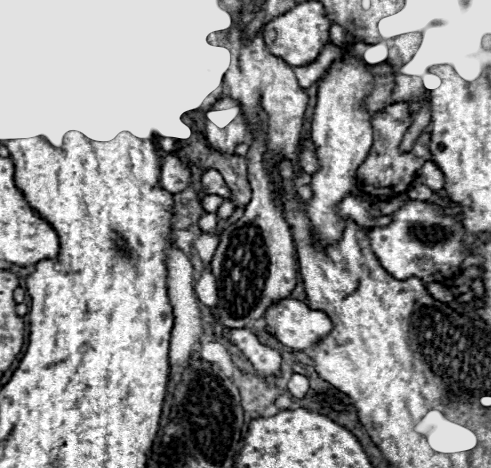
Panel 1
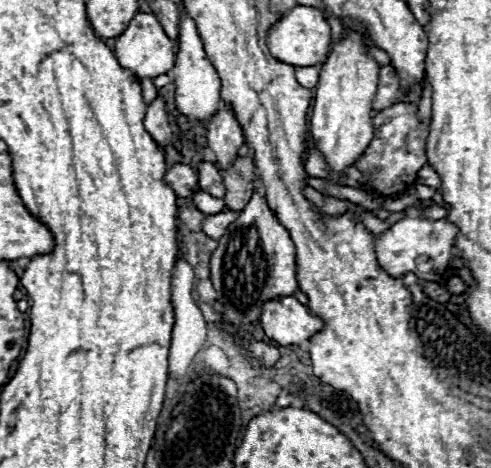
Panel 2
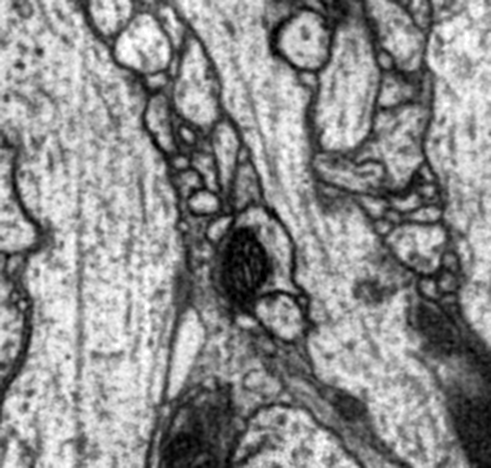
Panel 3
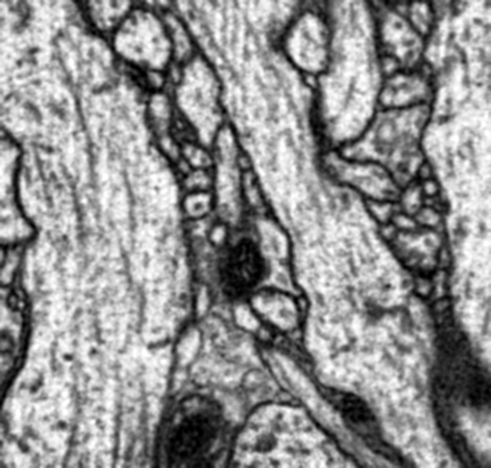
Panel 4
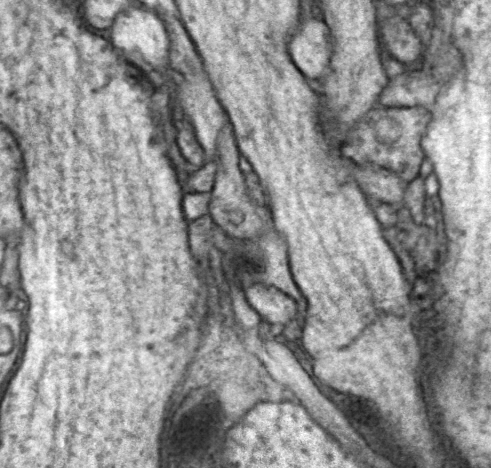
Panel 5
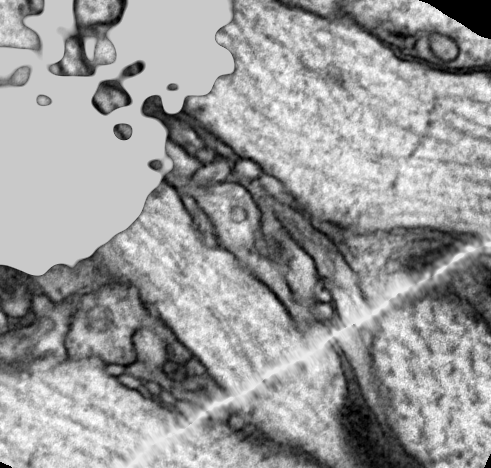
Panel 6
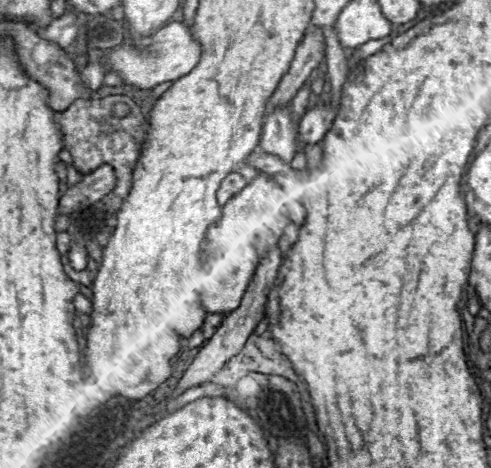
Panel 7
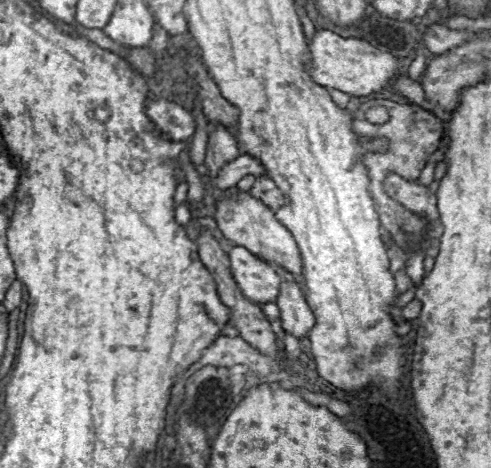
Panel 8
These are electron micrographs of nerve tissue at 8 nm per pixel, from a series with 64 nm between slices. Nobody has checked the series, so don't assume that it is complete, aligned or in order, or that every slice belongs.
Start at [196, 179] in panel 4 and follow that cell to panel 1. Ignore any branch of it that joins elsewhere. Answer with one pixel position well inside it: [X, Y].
[175, 176]

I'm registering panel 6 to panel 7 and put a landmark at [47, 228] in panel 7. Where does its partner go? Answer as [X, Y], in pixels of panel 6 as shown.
[169, 416]

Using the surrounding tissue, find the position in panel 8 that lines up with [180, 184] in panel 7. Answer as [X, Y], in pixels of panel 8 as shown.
[315, 188]

